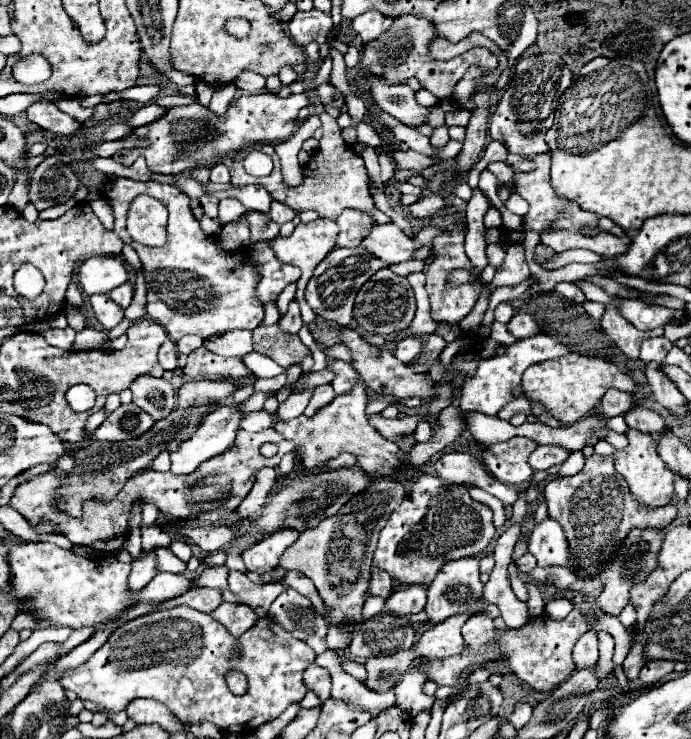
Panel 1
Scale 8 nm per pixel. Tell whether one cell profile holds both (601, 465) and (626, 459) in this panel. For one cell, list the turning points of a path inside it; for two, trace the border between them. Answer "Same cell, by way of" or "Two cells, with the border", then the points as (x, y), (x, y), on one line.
Two cells, with the border (612, 455), (616, 472), (624, 477), (633, 497), (636, 497), (637, 501), (640, 501), (643, 505), (653, 507), (669, 505)

